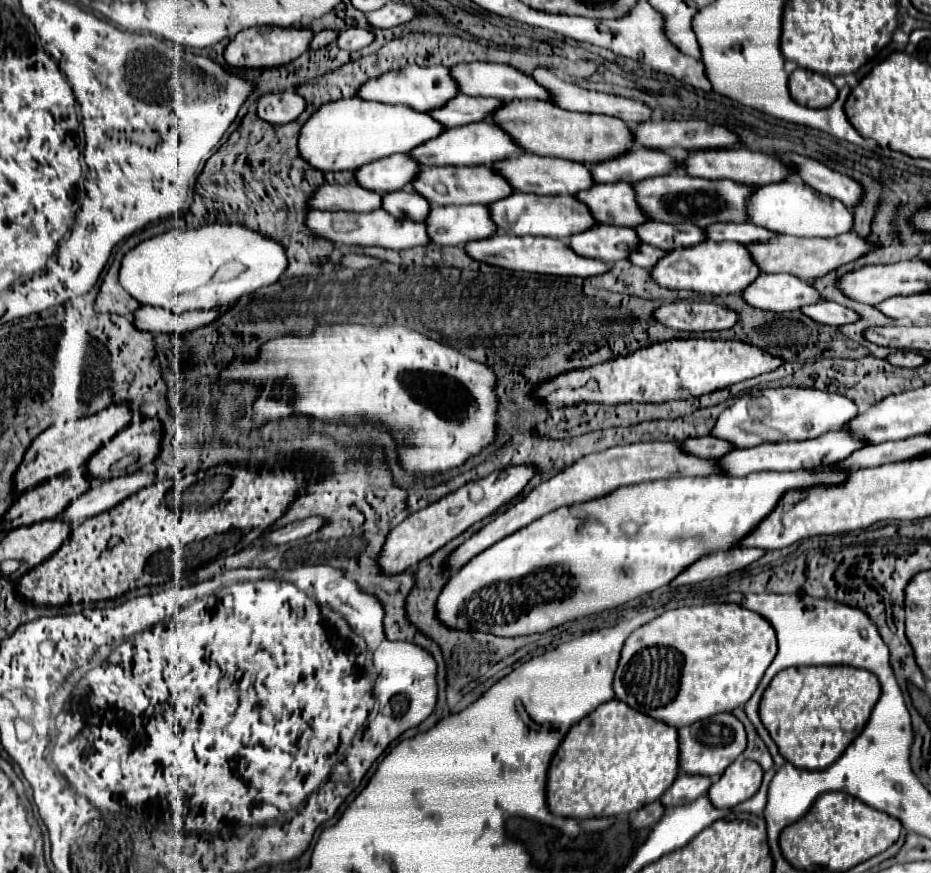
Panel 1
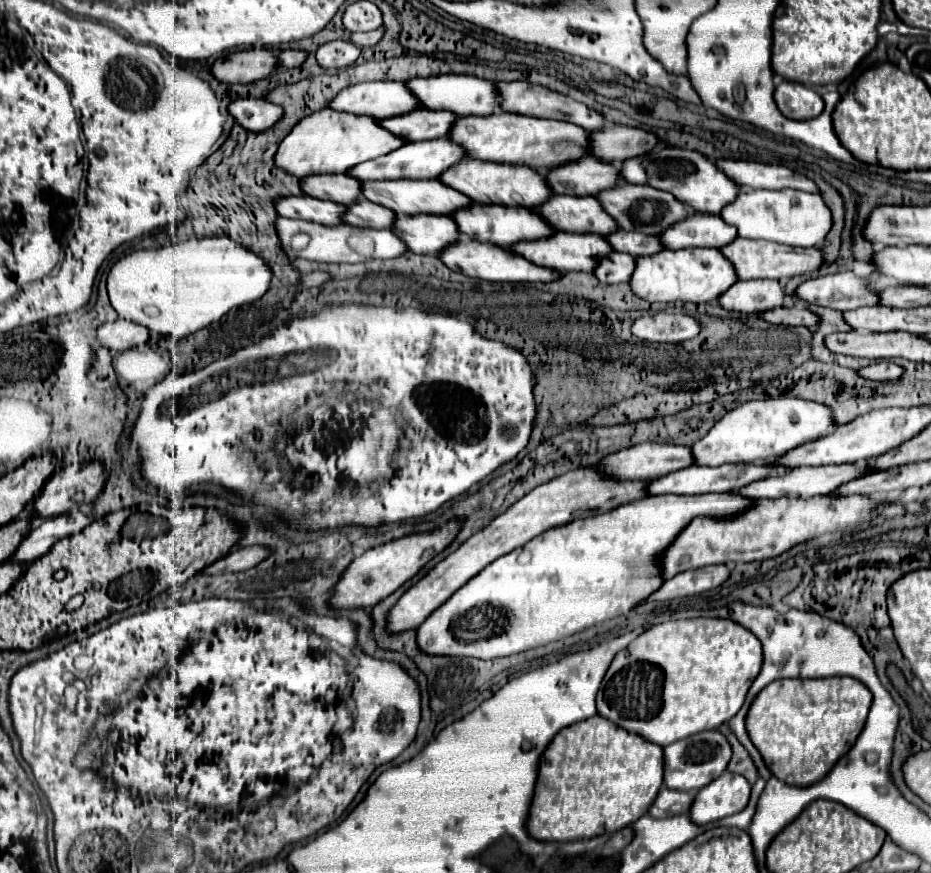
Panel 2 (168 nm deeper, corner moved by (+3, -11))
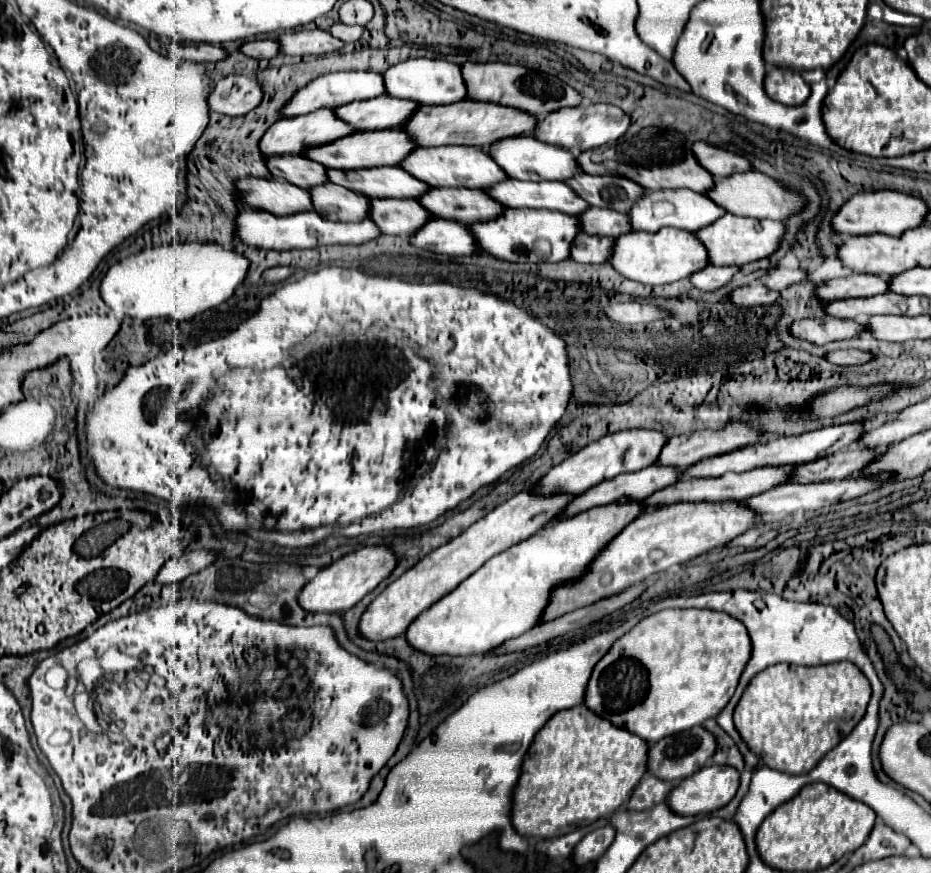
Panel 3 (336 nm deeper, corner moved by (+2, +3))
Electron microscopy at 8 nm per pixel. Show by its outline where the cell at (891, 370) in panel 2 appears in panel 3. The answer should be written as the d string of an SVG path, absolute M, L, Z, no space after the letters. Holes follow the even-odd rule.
M837 350L827 354L827 360L833 364L865 364L867 360L873 360L875 356L871 352L863 350Z

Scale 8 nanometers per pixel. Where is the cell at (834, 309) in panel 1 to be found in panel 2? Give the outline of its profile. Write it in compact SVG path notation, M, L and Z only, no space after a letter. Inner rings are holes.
M780 306L774 310L766 310L762 314L758 314L760 318L764 318L770 324L788 324L788 326L806 326L806 328L814 328L818 324L818 318L814 314L810 314L810 310L806 308L796 308L796 306Z

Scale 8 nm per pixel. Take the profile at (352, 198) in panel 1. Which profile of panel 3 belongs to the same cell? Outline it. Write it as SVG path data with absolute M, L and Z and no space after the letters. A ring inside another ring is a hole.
M243 178L239 180L239 192L243 192L243 204L275 214L291 214L313 208L309 190L279 178Z

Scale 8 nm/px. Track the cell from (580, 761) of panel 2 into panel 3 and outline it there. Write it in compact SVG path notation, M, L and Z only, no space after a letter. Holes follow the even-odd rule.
M585 706L561 710L537 732L513 792L511 820L521 836L569 834L621 808L647 772L649 744Z

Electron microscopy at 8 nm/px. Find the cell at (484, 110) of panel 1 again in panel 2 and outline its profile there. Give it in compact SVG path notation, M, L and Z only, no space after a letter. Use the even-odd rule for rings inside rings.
M412 110L410 114L400 114L398 118L384 118L378 120L380 126L386 126L394 136L406 138L406 142L416 140L434 140L448 134L456 116L450 112L436 112L436 110Z

